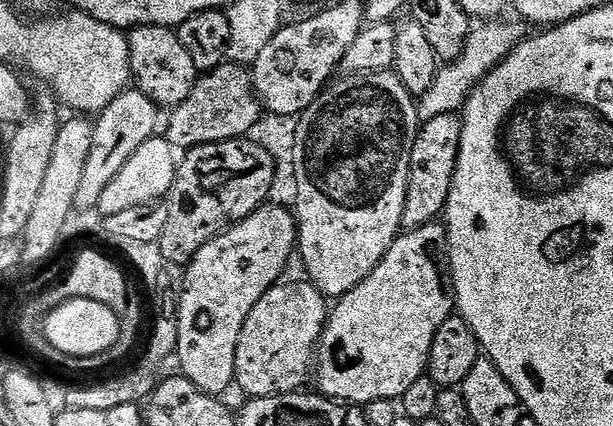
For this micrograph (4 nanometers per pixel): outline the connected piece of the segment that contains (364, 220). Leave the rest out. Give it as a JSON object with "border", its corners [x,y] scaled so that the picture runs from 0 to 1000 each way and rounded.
{"border":[[[643,167],[594,169],[592,174],[599,188],[579,188],[579,197],[586,197],[586,207],[599,207],[599,216],[579,216],[579,225],[612,225],[615,272],[644,272],[644,300],[638,300],[638,291],[631,291],[631,300],[618,300],[618,291],[610,291],[602,272],[586,272],[574,282],[556,279],[555,286],[540,291],[540,300],[533,300],[533,272],[546,275],[548,268],[558,272],[560,235],[571,223],[571,216],[566,216],[555,225],[553,216],[560,216],[560,207],[537,202],[527,207],[509,244],[485,272],[483,347],[478,352],[478,387],[483,390],[485,413],[485,469],[478,486],[478,505],[485,519],[485,601],[486,608],[488,601],[494,608],[494,629],[501,636],[499,655],[514,669],[519,685],[525,685],[535,700],[551,700],[569,690],[569,681],[576,681],[584,667],[595,662],[595,653],[602,653],[602,643],[617,624],[622,606],[628,606],[635,577],[641,577],[641,568],[651,556],[651,547],[659,533],[656,502],[661,493],[662,437],[667,434],[667,371],[670,369],[670,336],[677,331],[680,300],[651,300],[651,272],[680,272],[680,244],[664,218],[661,202],[656,200]]]}

